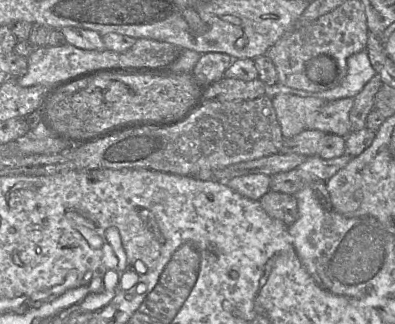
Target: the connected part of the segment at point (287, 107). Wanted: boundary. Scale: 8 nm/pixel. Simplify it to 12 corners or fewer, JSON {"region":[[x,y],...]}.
{"region":[[278,94],[272,103],[285,139],[309,129],[321,98]]}

